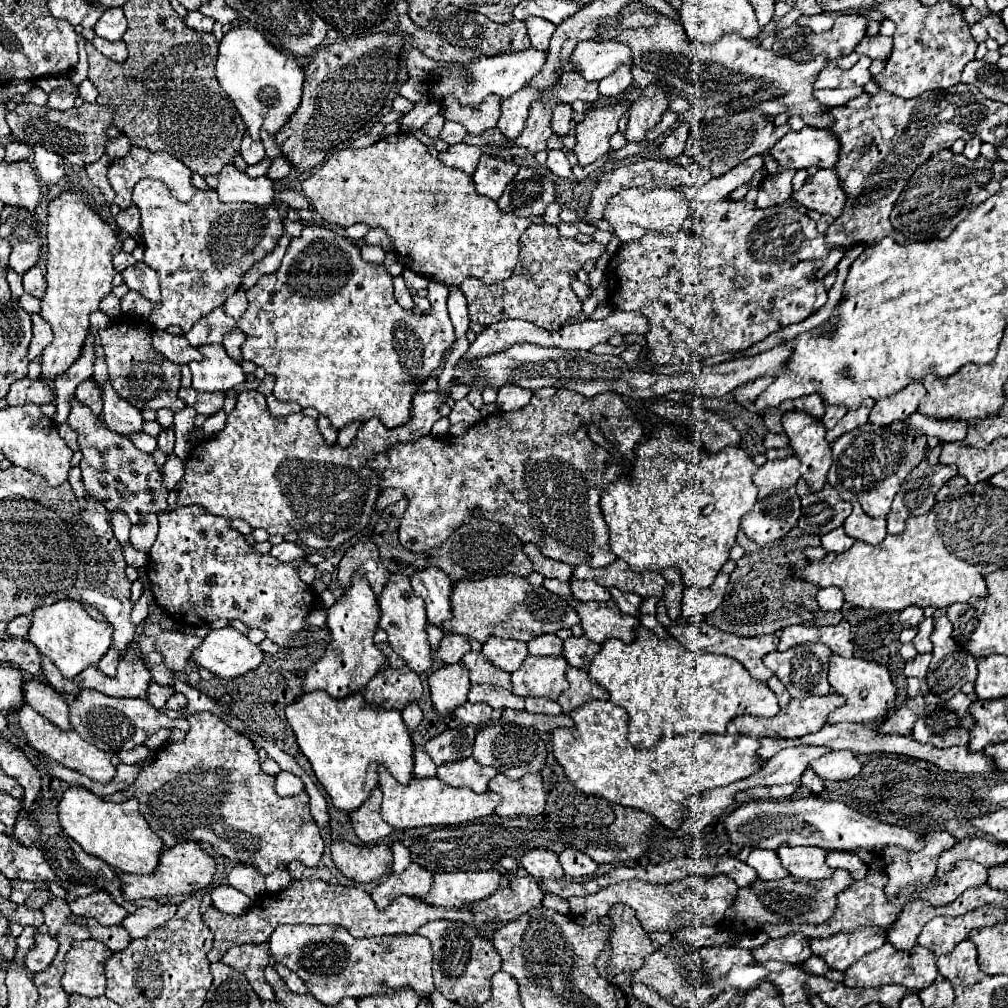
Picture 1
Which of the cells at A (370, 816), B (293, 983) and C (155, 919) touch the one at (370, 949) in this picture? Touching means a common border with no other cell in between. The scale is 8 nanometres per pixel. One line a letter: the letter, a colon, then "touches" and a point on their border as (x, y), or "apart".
A: apart
B: touches (293, 972)
C: apart

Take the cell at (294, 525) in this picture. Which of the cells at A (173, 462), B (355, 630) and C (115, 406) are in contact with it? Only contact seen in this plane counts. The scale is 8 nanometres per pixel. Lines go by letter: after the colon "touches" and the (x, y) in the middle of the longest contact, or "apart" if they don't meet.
A: touches (183, 474)
B: apart
C: apart

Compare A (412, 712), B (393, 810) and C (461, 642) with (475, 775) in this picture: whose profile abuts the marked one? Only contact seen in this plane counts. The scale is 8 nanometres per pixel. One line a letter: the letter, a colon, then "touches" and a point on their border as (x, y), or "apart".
A: apart
B: touches (461, 787)
C: apart

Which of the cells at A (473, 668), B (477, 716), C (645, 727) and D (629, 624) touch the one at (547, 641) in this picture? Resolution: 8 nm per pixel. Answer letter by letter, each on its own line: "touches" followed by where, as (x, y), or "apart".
A: apart
B: apart
C: apart
D: apart

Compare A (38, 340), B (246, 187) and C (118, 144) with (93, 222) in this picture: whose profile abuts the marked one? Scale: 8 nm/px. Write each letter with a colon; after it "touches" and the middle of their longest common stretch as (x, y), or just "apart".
A: touches (51, 332)
B: apart
C: apart

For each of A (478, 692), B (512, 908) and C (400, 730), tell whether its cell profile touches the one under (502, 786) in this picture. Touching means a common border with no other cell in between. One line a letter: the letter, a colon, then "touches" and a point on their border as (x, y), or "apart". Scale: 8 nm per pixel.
A: apart
B: apart
C: apart

